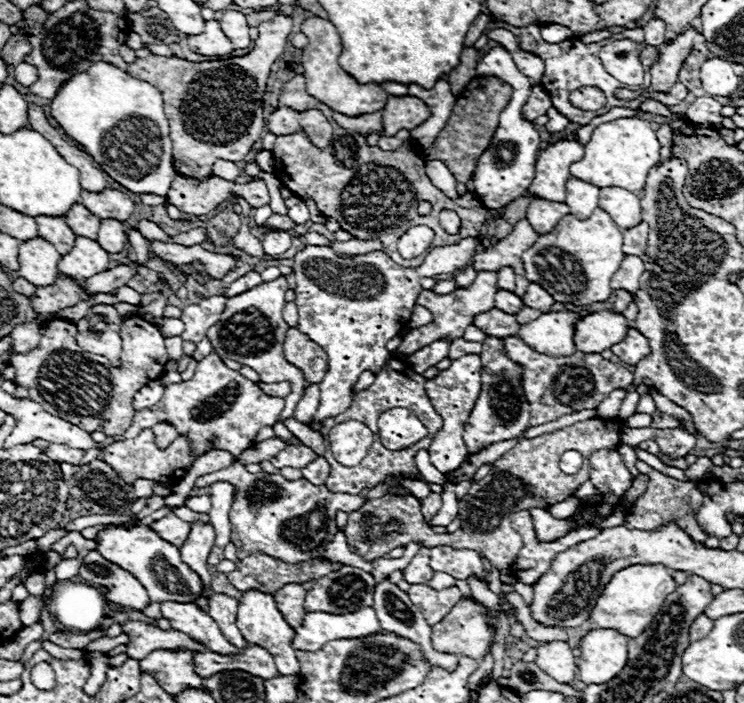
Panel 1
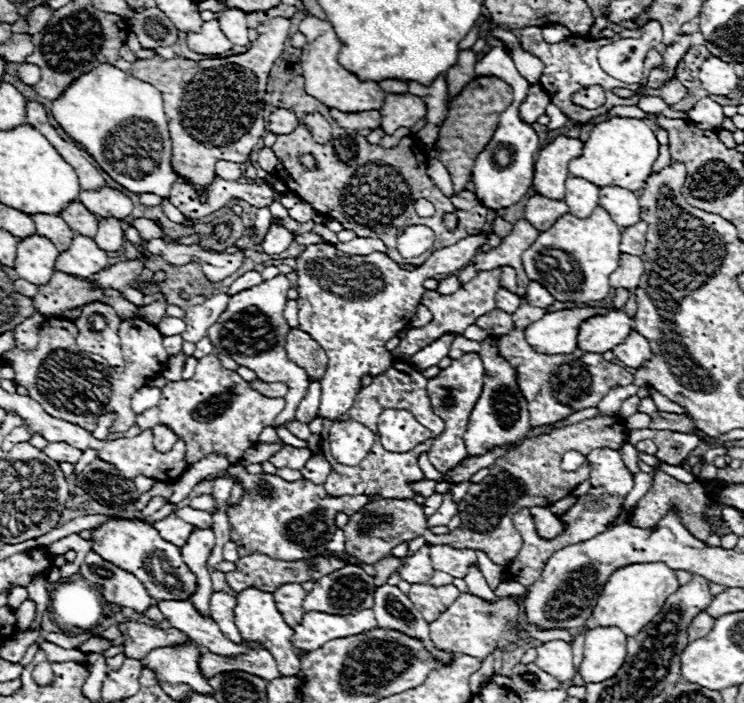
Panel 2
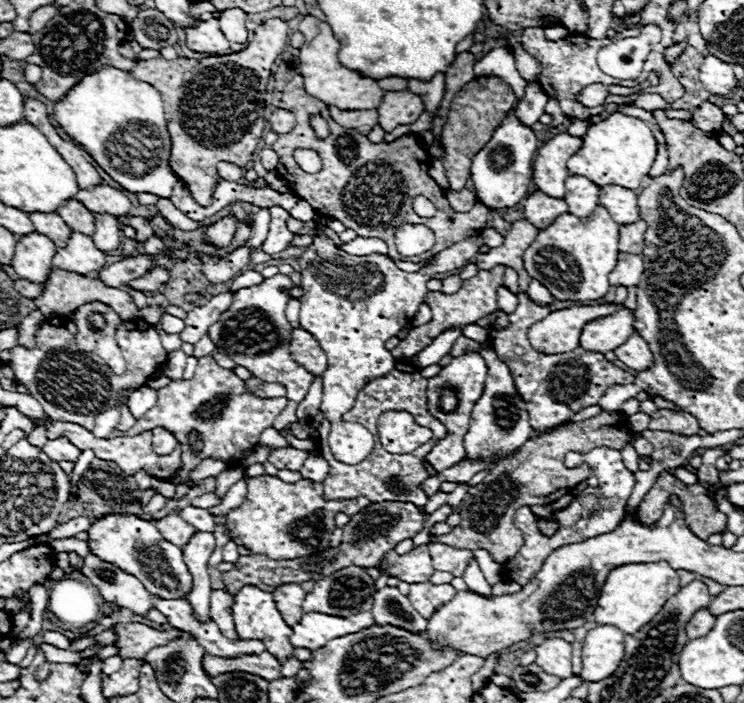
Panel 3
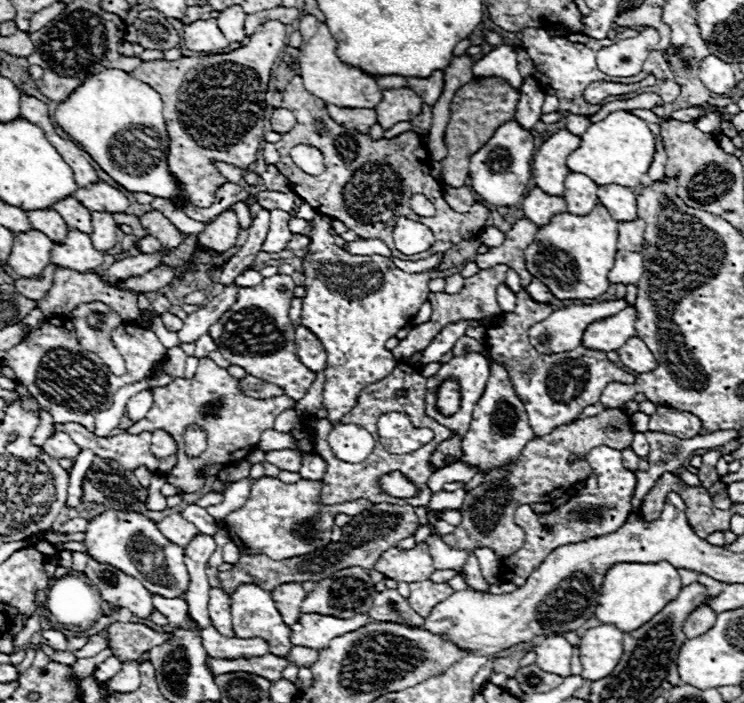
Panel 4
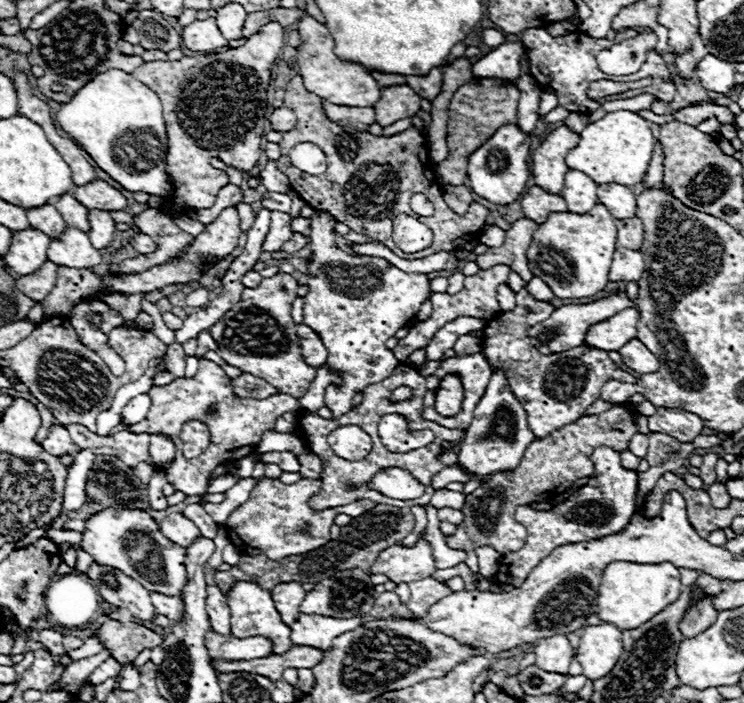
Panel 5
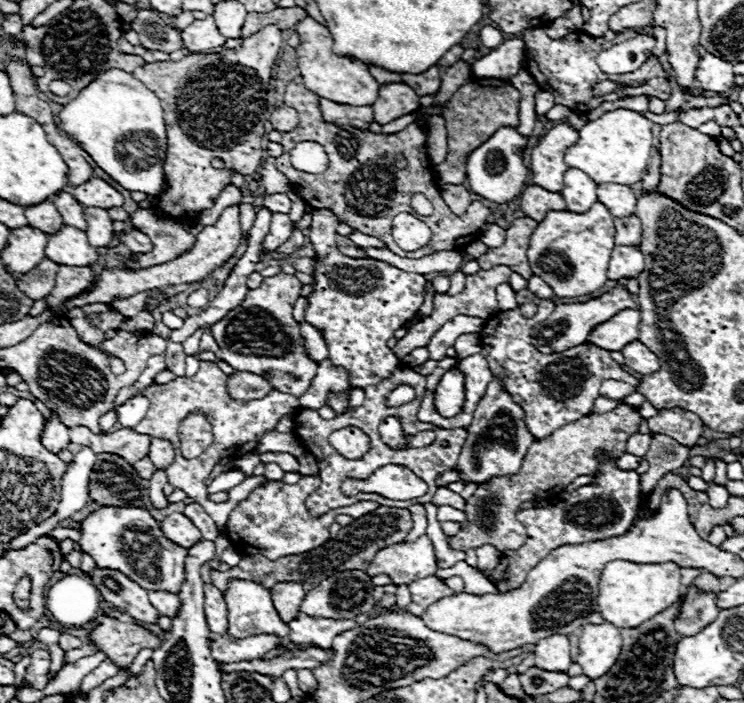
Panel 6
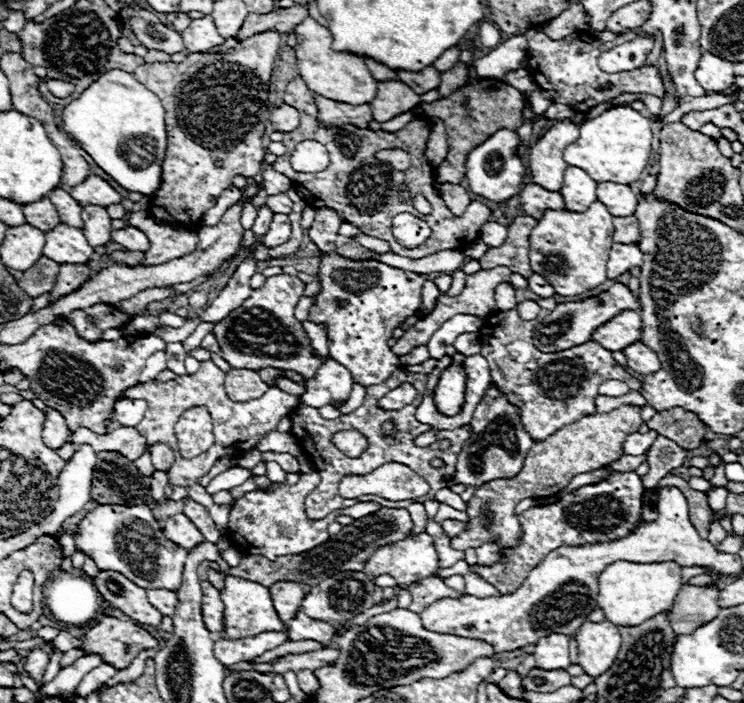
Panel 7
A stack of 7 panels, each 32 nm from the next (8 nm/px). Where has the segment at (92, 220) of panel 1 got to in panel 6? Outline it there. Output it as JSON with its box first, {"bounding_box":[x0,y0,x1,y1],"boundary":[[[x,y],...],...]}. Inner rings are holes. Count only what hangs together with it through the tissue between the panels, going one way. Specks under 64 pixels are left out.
{"bounding_box":[52,192,86,230],"boundary":[[[58,192],[52,196],[52,204],[56,206],[56,210],[62,216],[64,224],[72,224],[74,228],[86,230],[86,220],[84,220],[84,206],[78,204],[78,200],[74,200],[68,192]]]}

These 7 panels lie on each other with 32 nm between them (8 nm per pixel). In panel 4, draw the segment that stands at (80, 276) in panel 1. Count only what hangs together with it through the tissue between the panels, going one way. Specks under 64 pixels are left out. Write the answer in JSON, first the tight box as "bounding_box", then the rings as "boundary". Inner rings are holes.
{"bounding_box":[50,228,104,272],"boundary":[[[70,228],[62,244],[54,242],[50,250],[50,262],[60,268],[72,268],[78,272],[88,272],[100,266],[104,260],[102,252],[96,250],[90,242],[90,236]]]}

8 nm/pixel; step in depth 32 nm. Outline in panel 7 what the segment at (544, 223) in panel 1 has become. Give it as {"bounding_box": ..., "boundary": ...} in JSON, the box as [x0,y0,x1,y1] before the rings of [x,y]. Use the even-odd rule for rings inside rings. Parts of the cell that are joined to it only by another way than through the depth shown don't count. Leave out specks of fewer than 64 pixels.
{"bounding_box":[518,182,564,220],"boundary":[[[532,182],[524,184],[518,196],[520,196],[520,208],[526,212],[526,216],[532,216],[536,220],[544,214],[546,208],[552,208],[552,210],[564,208],[564,200],[560,192],[550,192]]]}

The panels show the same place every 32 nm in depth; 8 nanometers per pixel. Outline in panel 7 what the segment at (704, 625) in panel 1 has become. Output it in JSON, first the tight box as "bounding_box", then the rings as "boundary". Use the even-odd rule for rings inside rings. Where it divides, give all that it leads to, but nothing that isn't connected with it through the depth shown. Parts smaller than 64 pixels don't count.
{"bounding_box":[668,586,720,634],"boundary":[[[684,586],[672,602],[668,622],[676,634],[694,632],[696,626],[706,624],[720,612],[720,590],[714,586]]]}

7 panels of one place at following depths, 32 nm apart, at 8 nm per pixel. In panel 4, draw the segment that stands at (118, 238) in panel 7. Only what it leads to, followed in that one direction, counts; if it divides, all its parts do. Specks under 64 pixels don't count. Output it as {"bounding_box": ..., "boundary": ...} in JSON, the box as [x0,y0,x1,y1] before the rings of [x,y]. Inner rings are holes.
{"bounding_box":[136,236,160,254],"boundary":[[[144,236],[144,238],[138,238],[136,240],[136,248],[142,254],[152,254],[152,252],[158,252],[160,250],[160,242],[156,242],[152,236]]]}

